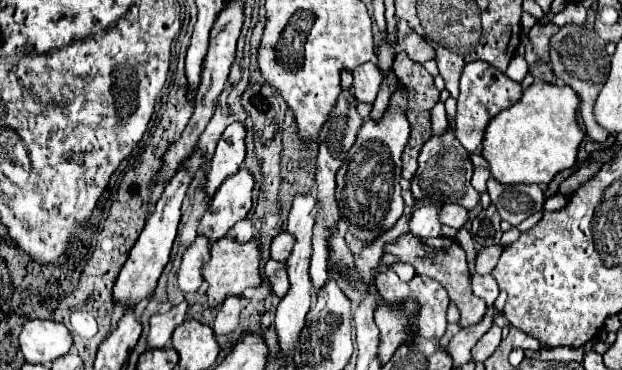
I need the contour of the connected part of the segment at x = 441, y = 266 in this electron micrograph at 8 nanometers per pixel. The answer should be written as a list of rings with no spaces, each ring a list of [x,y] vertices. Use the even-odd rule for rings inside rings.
[[[408,233],[408,235],[402,235],[396,243],[388,245],[386,253],[396,255],[402,263],[414,265],[416,267],[416,275],[426,275],[426,277],[432,277],[438,283],[442,283],[442,287],[448,291],[448,297],[458,305],[458,311],[460,311],[458,325],[460,327],[470,327],[470,325],[478,323],[484,317],[488,307],[486,307],[484,299],[480,299],[480,297],[476,297],[472,293],[470,271],[468,271],[468,265],[466,265],[466,253],[454,239],[448,239],[448,237],[418,239],[416,235]]]

